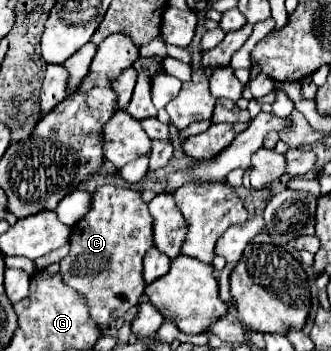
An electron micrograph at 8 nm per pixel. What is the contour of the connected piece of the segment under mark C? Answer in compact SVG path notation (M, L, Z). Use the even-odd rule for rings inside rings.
M114 185L96 187L90 211L74 225L70 253L60 261L60 277L82 295L98 327L118 321L128 309L138 305L146 287L142 279L142 257L152 245L152 215L140 199L140 191Z

